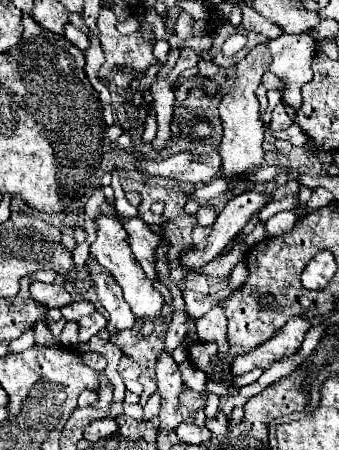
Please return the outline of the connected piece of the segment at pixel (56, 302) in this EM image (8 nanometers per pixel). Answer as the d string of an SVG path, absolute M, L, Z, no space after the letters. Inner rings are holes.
M32 282L30 294L32 294L32 298L34 298L36 302L40 302L42 306L48 306L48 308L64 308L64 306L72 304L70 294L68 294L66 288L60 286L60 284Z

